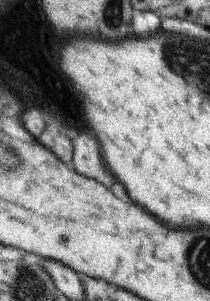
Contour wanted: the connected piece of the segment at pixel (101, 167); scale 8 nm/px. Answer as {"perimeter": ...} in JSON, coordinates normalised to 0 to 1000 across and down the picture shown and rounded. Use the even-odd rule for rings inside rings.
{"perimeter":[[[386,439],[367,458],[338,458],[338,485],[338,545],[348,545],[357,571],[376,571],[395,585],[433,585],[519,625],[538,611],[538,585],[519,578],[519,565],[500,558],[500,545],[481,532],[462,472],[424,445]]]}

